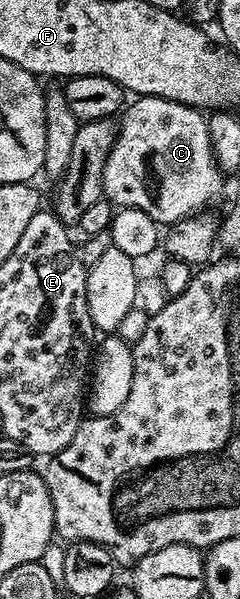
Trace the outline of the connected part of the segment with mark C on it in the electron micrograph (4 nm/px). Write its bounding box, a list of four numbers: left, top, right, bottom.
[102,95,223,225]

